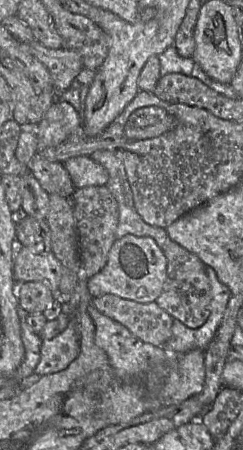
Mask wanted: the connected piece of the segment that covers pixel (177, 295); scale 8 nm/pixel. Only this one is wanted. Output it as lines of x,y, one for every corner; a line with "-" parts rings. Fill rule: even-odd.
170,238
161,246
167,258
167,277
161,295
156,303
186,326
196,329
202,326
211,313
211,287
206,273
206,265
195,254

